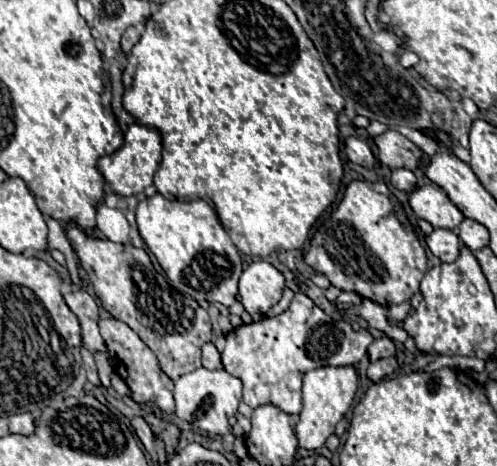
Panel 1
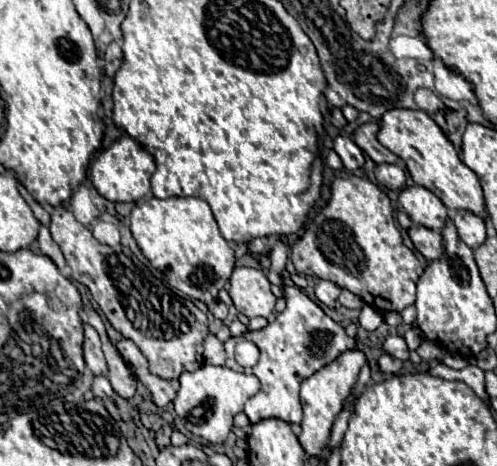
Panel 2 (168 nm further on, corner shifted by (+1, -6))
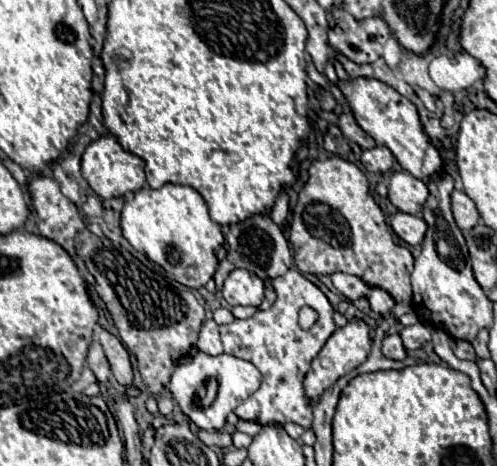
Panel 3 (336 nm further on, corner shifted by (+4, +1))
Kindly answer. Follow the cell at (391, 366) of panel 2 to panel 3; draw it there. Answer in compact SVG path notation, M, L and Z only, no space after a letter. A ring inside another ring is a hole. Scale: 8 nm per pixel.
M388 334L382 342L382 354L390 360L404 360L408 356L402 340L398 334Z

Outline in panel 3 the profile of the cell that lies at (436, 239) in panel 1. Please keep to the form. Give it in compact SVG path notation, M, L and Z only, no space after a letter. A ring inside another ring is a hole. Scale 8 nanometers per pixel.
M396 212L392 216L390 224L392 224L392 230L398 234L398 238L410 246L418 246L424 238L424 232L426 232L426 224L422 218L412 216L412 214L404 214L404 212Z

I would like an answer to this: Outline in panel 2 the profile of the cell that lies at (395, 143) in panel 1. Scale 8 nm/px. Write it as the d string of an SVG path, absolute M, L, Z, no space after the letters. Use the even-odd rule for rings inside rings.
M375 121L367 123L367 125L361 125L355 129L353 133L353 141L379 165L379 163L399 163L401 159L387 151L387 147L383 147L377 139L377 133L379 133L379 125Z

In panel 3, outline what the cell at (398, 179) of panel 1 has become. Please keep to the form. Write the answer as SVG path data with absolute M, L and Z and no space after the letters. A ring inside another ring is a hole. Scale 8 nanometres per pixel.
M374 146L370 150L364 150L360 156L360 162L366 166L368 172L376 172L376 174L386 174L392 170L394 164L394 156L388 148L384 146Z

